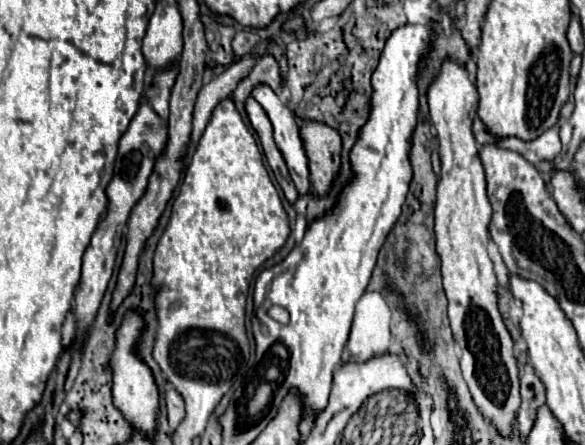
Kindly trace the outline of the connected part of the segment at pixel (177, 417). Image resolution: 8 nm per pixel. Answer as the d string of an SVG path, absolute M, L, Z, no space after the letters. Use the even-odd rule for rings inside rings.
M174 387L166 389L166 409L168 409L170 427L176 429L176 425L184 419L184 399L180 397L180 393L176 393Z

